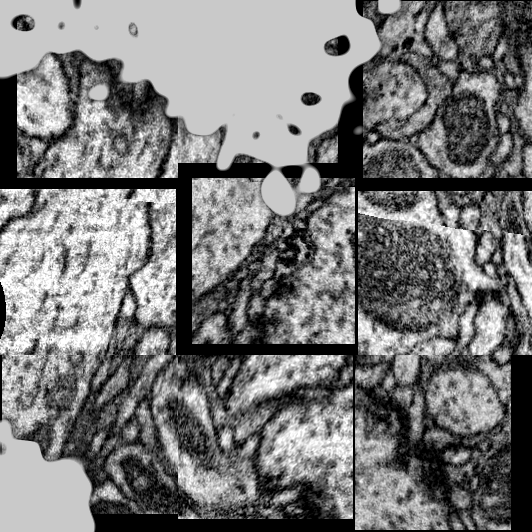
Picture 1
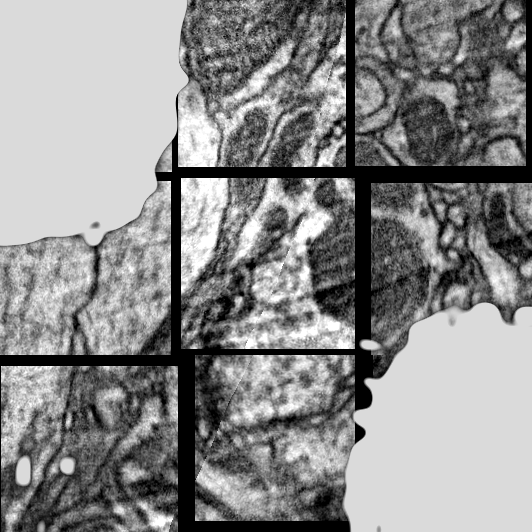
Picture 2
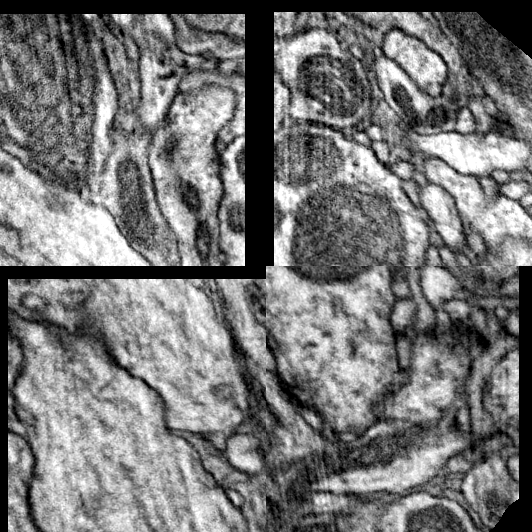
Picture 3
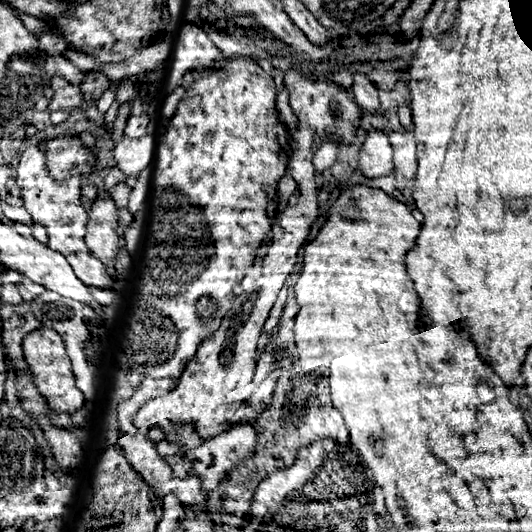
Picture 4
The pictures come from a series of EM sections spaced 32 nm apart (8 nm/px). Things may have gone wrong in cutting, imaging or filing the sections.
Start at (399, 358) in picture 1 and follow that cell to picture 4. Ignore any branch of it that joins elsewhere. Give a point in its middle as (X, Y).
(133, 154)

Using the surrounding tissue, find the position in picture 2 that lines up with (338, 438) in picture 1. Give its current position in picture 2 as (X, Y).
(336, 454)

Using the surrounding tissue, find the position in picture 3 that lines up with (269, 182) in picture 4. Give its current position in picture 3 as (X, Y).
(280, 350)

